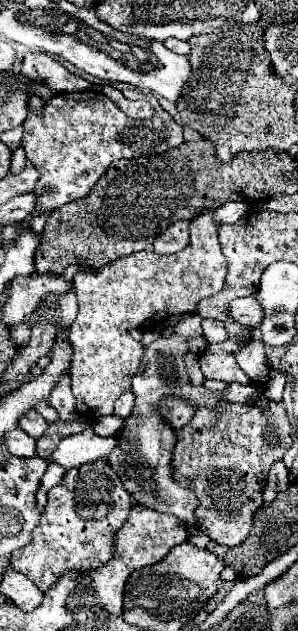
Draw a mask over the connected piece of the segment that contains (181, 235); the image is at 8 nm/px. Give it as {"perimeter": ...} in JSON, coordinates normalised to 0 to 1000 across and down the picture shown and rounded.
{"perimeter":[[[597,350],[591,357],[570,357],[517,382],[517,398],[530,404],[577,404],[611,398],[631,385],[638,385],[638,350]]]}

